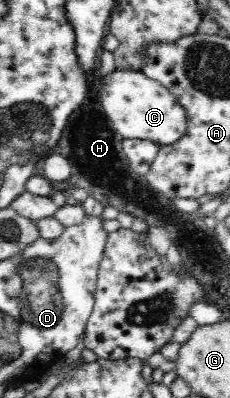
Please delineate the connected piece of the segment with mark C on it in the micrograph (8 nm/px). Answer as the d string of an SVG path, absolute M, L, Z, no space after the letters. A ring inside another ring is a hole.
M116 67L113 73L100 77L99 98L104 113L123 139L150 139L171 145L181 139L186 131L186 110L166 87L150 79L143 71Z

